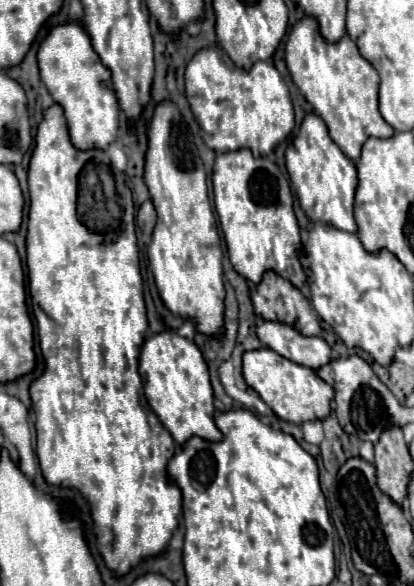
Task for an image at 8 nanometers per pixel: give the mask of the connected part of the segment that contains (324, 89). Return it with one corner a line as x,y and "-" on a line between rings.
304,16
288,34
286,64
294,84
314,106
314,112
326,122
330,138
350,160
360,156
360,148
370,136
388,138
394,134
394,128
378,112
378,72
366,58
362,58
350,36
344,36
338,42
328,42
320,34
316,18

